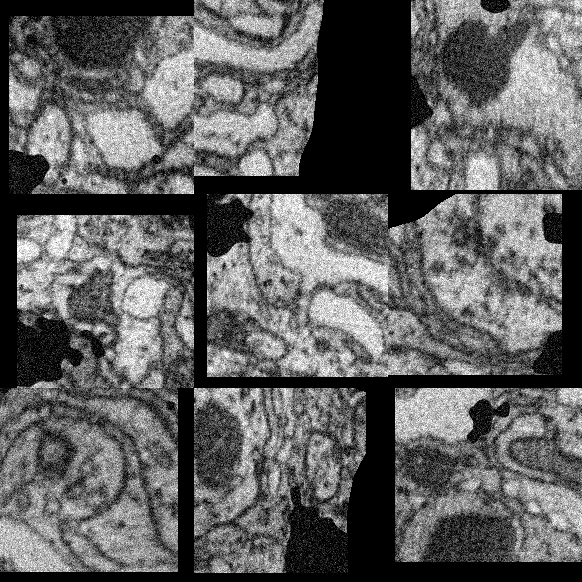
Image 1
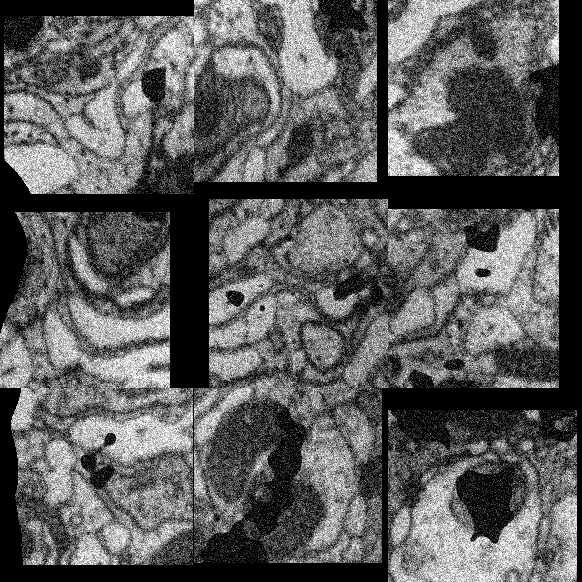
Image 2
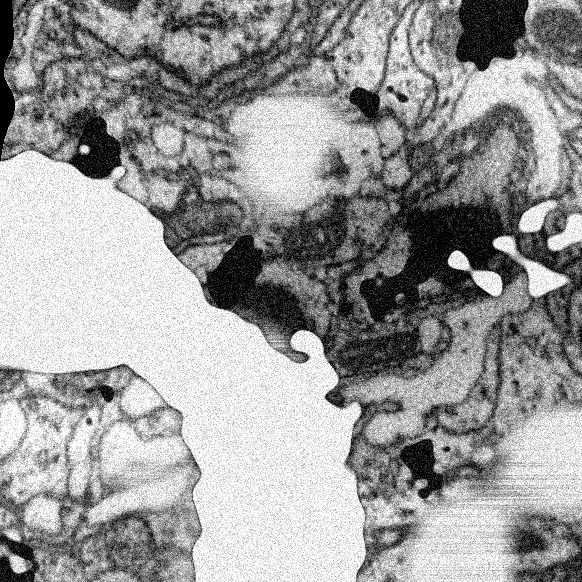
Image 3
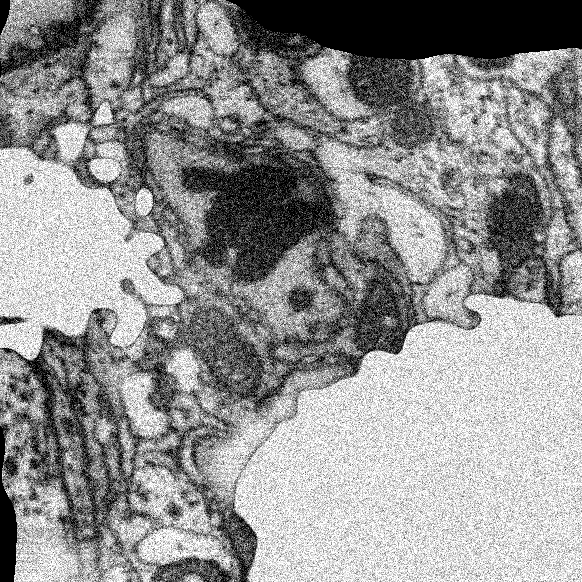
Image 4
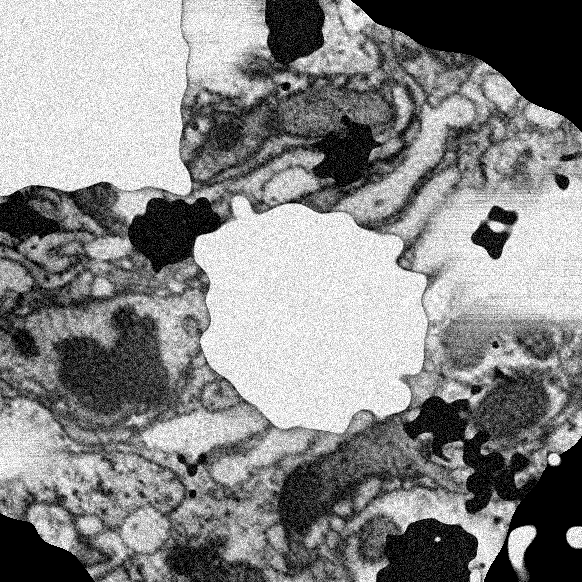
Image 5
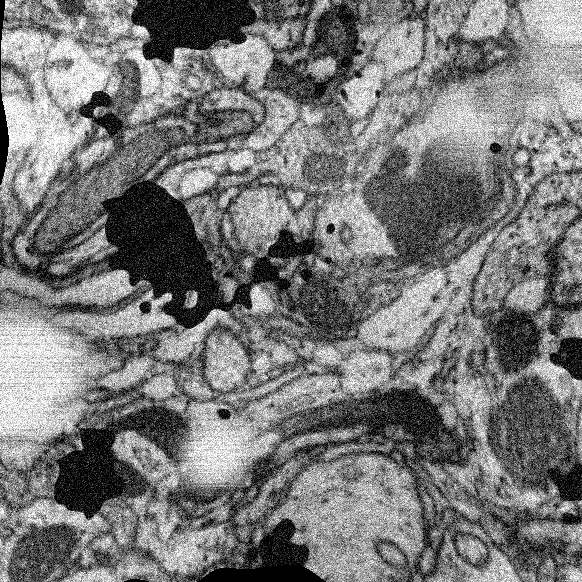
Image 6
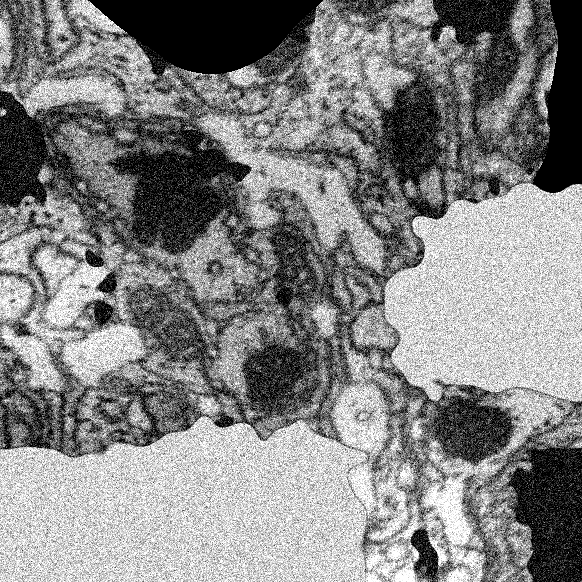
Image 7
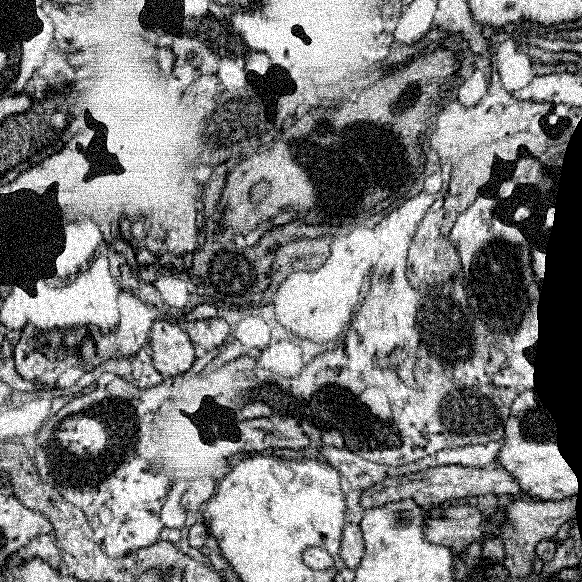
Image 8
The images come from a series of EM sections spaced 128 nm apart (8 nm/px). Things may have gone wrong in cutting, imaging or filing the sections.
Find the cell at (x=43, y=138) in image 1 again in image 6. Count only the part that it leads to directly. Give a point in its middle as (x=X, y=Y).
(x=226, y=366)

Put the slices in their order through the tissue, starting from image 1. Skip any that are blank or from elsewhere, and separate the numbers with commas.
1, 3, 7, 4, 8, 6, 5, 2

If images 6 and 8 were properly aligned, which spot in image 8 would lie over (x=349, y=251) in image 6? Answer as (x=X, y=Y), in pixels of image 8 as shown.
(x=267, y=199)

